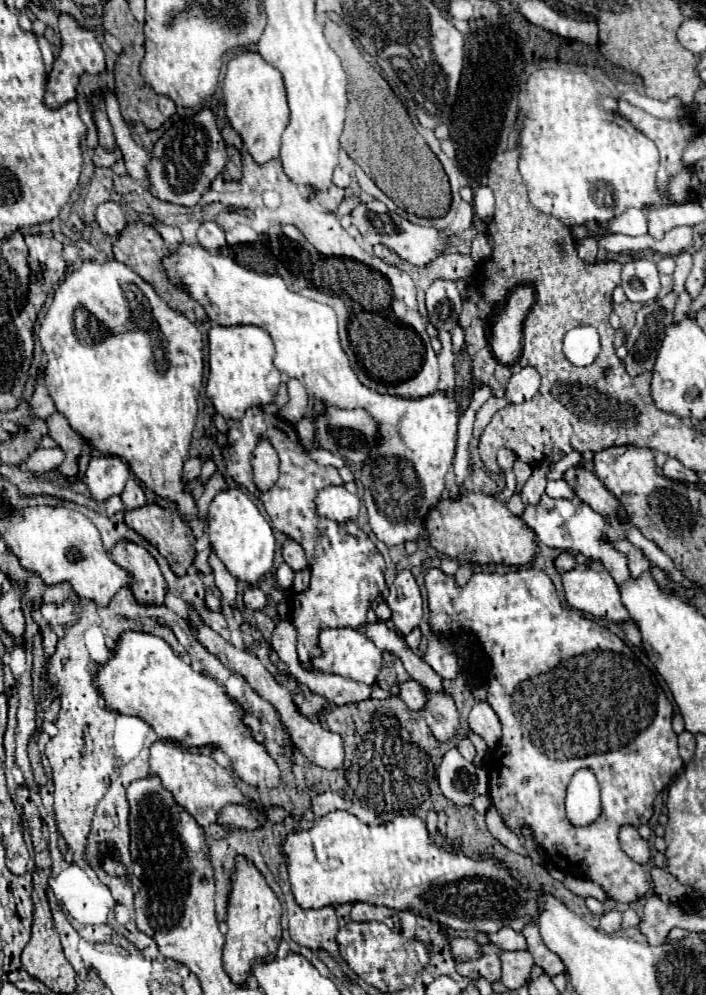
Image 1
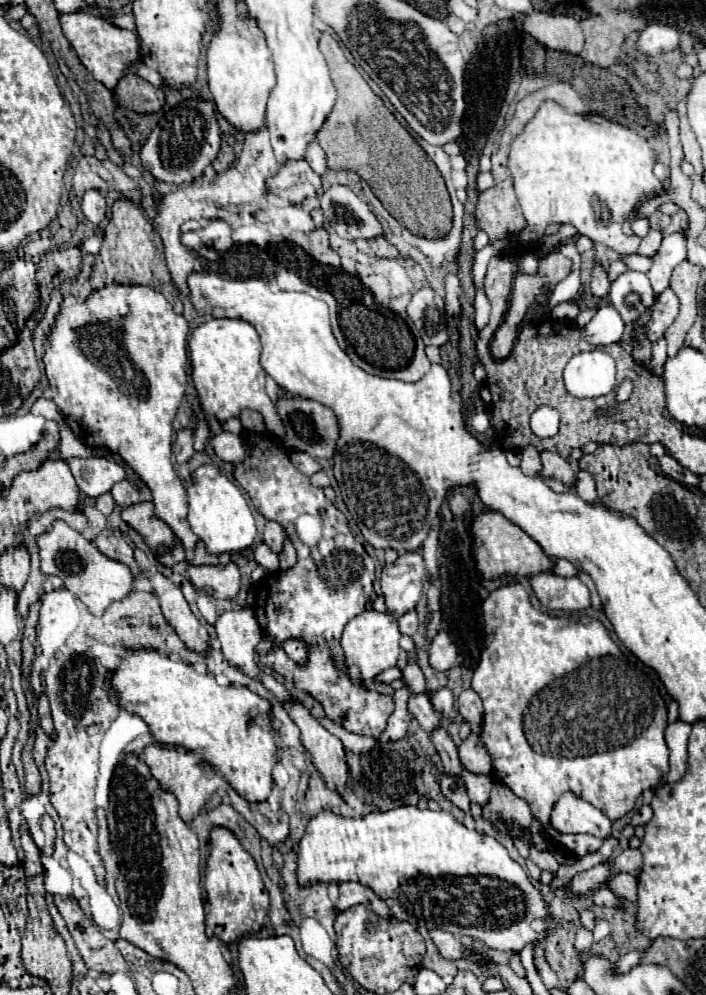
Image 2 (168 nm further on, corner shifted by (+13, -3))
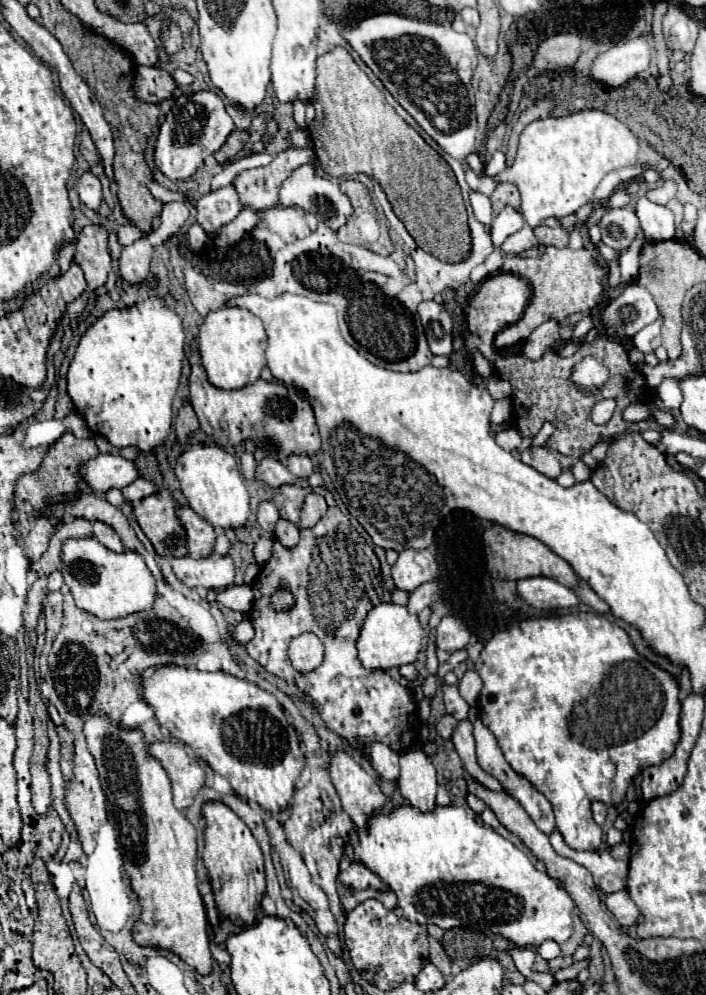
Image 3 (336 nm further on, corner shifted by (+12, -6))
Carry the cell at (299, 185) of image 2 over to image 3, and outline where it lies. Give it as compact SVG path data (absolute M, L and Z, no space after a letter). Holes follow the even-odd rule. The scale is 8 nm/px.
M287 148L277 154L271 164L245 170L235 176L235 186L241 202L249 204L253 210L265 210L279 204L279 190L283 182L303 164L313 164L315 152L305 148Z

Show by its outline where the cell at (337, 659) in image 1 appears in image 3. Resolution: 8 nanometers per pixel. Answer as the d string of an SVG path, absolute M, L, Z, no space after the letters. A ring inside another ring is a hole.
M379 604L373 610L369 610L369 614L365 616L365 622L357 638L357 654L363 668L367 670L399 668L403 664L411 664L417 660L423 636L425 636L425 630L421 628L419 618L411 616L405 606Z

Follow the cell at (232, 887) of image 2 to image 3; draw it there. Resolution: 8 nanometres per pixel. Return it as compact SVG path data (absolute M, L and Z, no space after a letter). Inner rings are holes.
M207 802L203 806L203 818L207 824L203 864L211 880L217 912L221 918L231 920L235 926L253 926L257 922L257 912L265 896L263 854L259 850L259 844L245 822L221 802Z

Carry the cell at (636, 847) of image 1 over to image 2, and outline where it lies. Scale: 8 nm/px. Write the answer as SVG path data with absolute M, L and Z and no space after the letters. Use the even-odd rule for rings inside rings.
M564 793L558 799L550 821L560 833L590 833L600 839L608 839L612 825L612 821L602 811L574 793Z

